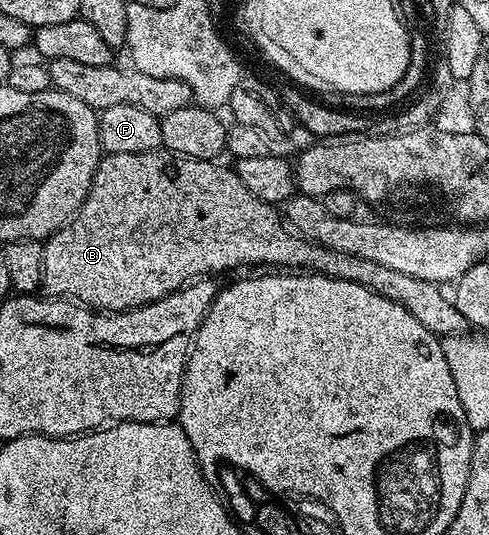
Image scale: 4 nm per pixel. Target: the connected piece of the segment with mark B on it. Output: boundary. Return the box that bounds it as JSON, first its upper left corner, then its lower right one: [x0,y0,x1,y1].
[41,150,467,337]

